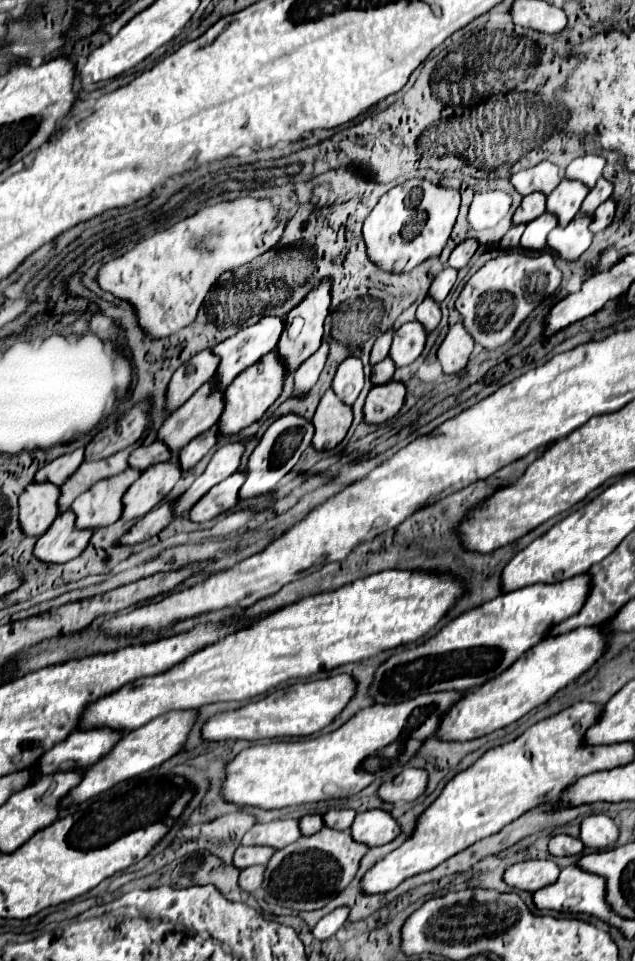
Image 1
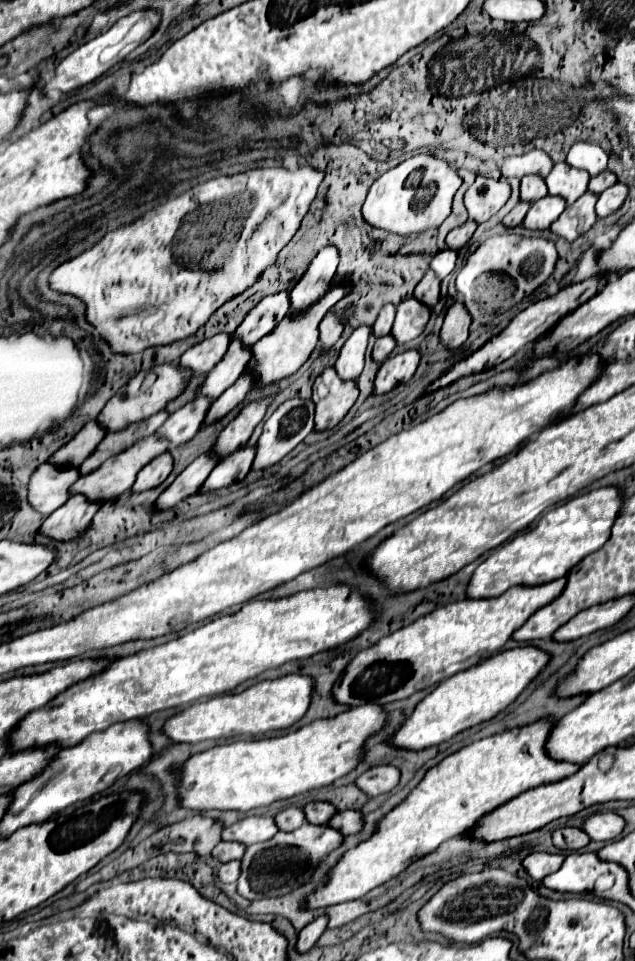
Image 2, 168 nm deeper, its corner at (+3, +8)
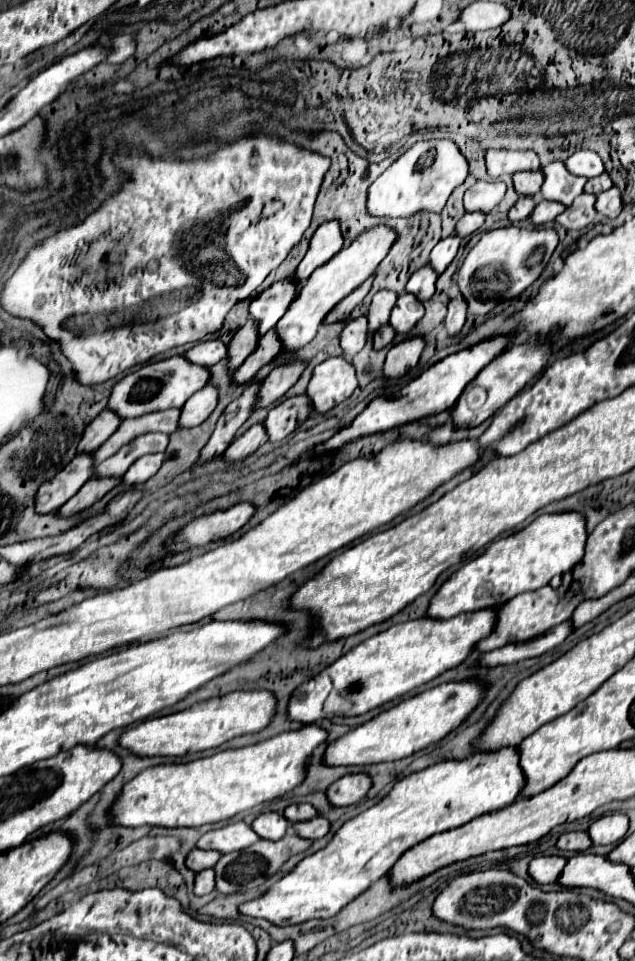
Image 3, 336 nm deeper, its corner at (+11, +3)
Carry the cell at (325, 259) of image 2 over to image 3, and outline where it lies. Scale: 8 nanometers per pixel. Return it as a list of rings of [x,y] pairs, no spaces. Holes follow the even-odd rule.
[[[337,221],[323,223],[315,231],[315,235],[311,237],[309,251],[295,271],[295,281],[297,283],[307,281],[309,275],[317,267],[325,265],[325,261],[329,261],[333,255],[337,255],[341,251],[341,247],[343,247],[343,237],[341,237],[341,231],[339,231],[339,223]]]

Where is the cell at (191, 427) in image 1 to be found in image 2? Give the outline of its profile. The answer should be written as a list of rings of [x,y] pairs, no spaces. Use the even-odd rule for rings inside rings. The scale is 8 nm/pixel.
[[[233,338],[223,360],[207,374],[201,394],[211,396],[213,400],[221,396],[221,392],[225,392],[225,388],[229,388],[241,376],[251,358],[253,358],[251,348],[247,348],[239,338]]]

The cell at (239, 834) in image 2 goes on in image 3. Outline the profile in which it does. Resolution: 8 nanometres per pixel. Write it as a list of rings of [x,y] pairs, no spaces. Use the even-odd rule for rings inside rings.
[[[237,821],[237,823],[229,823],[221,829],[209,831],[205,833],[197,847],[201,849],[215,849],[221,853],[229,853],[229,851],[237,851],[237,849],[245,849],[253,843],[257,843],[261,837],[257,833],[253,833],[251,825],[247,825],[245,821]]]

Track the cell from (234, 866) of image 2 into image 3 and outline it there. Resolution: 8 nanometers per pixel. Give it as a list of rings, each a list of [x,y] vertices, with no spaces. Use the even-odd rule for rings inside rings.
[[[205,869],[201,873],[197,873],[195,877],[195,893],[197,895],[207,895],[215,889],[215,873],[213,869]]]

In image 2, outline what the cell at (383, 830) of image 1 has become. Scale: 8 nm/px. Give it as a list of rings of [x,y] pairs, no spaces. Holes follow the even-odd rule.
[[[357,810],[337,812],[337,814],[327,822],[327,826],[335,828],[335,830],[341,832],[343,836],[347,836],[347,834],[357,834],[357,832],[361,830],[361,826],[363,826],[363,822],[361,822],[361,812],[357,812]]]

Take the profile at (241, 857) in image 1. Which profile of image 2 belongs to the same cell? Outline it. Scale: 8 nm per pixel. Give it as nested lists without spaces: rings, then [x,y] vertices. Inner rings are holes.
[[[219,842],[219,844],[213,848],[211,854],[213,854],[219,862],[231,862],[231,860],[239,860],[243,850],[245,850],[245,846],[243,846],[243,844],[237,844],[237,842]]]

